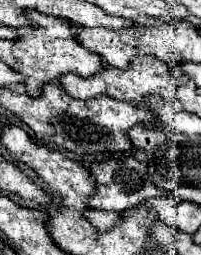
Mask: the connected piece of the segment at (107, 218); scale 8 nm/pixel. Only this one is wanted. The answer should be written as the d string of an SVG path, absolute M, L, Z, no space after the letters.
M87 208L85 216L99 230L109 230L119 220L119 214L115 214L115 212L103 212L103 210L95 210L95 208Z

